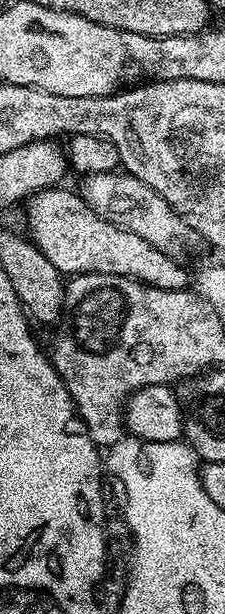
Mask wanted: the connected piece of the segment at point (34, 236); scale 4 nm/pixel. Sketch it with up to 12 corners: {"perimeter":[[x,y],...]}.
{"perimeter":[[62,189],[29,196],[28,238],[64,276],[191,285],[173,255]]}

